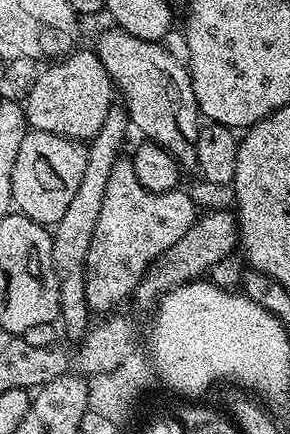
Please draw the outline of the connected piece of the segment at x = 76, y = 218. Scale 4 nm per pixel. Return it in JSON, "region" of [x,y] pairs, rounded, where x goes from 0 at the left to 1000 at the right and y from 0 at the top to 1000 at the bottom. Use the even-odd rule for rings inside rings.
{"region":[[[390,247],[366,265],[352,293],[300,327],[297,394],[283,401],[283,422],[269,422],[269,440],[255,440],[255,461],[228,477],[228,495],[214,495],[214,505],[200,505],[176,530],[186,624],[207,645],[203,737],[221,740],[224,763],[262,776],[259,781],[286,779],[310,756],[310,714],[297,698],[290,641],[297,578],[338,514],[338,486],[352,486],[352,456],[366,449],[379,394],[393,394],[393,376],[417,369],[414,341],[424,339],[441,306],[448,309],[448,281],[438,258],[424,249]]]}

